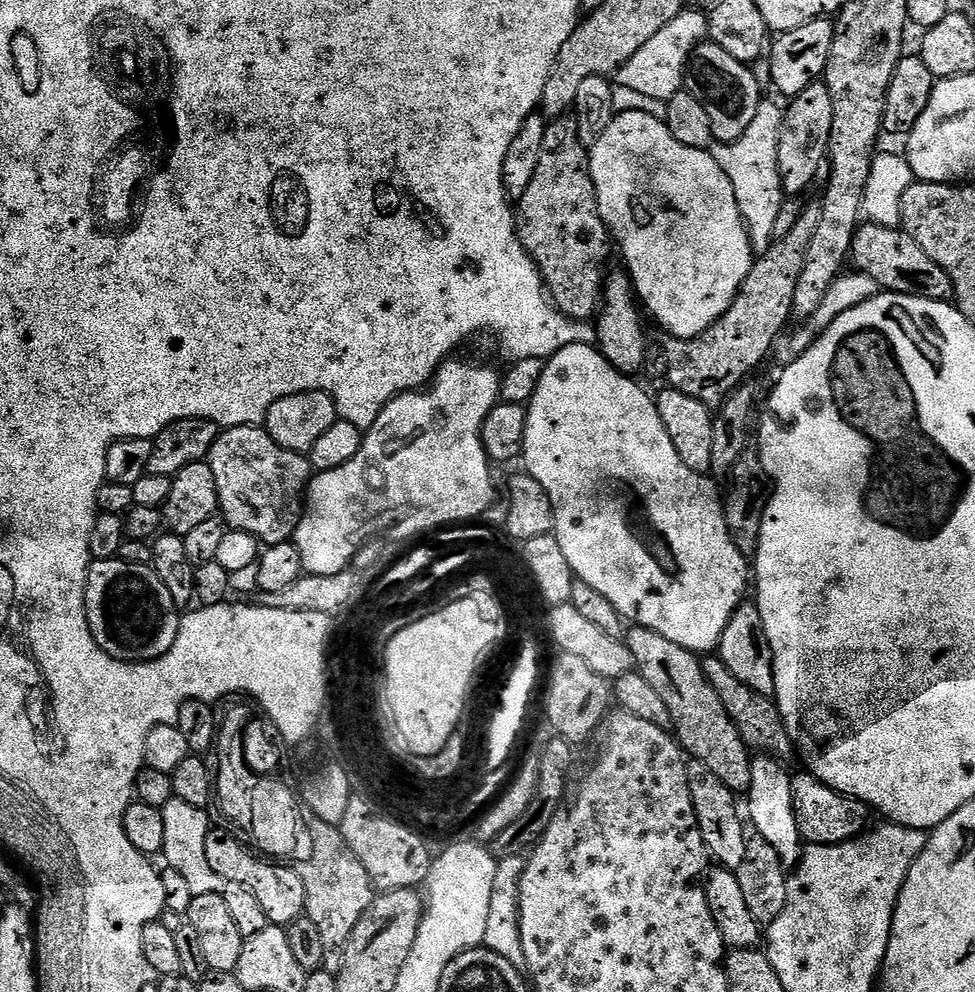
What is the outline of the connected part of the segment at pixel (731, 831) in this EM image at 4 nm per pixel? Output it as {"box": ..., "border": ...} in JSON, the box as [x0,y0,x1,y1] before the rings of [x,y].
{"box":[688,760,746,870],"border":[[[692,760],[688,766],[688,785],[694,802],[694,814],[698,818],[698,826],[702,830],[705,849],[713,861],[721,868],[735,870],[742,866],[742,858],[746,858],[746,828],[745,817],[736,809],[737,793],[732,792],[712,773],[705,764]]]}

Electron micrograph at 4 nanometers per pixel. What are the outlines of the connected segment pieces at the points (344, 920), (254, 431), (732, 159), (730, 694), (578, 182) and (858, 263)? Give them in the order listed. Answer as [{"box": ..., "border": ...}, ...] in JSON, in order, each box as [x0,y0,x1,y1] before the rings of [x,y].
[{"box":[286,827,374,974],"border":[[[313,827],[312,833],[302,840],[300,846],[296,846],[294,860],[286,867],[302,878],[302,886],[306,890],[305,913],[322,937],[323,971],[335,974],[340,971],[340,963],[344,961],[344,947],[354,926],[358,926],[358,918],[362,918],[362,914],[366,914],[372,905],[374,889],[370,874],[366,874],[366,866],[358,862],[339,831],[329,831],[332,833],[328,837],[324,837],[323,831],[323,827]]]},{"box":[206,426,314,546],"border":[[[238,426],[217,435],[206,462],[218,486],[219,515],[231,531],[250,534],[264,546],[286,544],[295,537],[308,481],[314,475],[301,453],[278,446],[263,427]]]},{"box":[710,98,786,254],"border":[[[768,98],[761,99],[758,114],[754,114],[754,122],[746,126],[746,134],[742,134],[742,138],[732,144],[716,142],[710,148],[714,162],[722,166],[726,178],[730,178],[730,186],[734,186],[734,198],[738,198],[738,210],[742,214],[744,225],[748,227],[752,251],[756,254],[767,252],[772,244],[774,222],[786,199],[778,174],[778,138],[783,121],[781,105],[776,105]]]},{"box":[703,655,794,758],"border":[[[709,655],[703,661],[703,665],[706,678],[714,686],[714,694],[718,694],[722,706],[726,706],[726,714],[730,714],[734,726],[740,731],[740,737],[744,739],[749,749],[773,758],[785,758],[784,756],[793,755],[794,745],[788,736],[784,719],[775,699],[758,694],[754,690],[750,690],[750,686],[738,682],[738,678],[734,678],[734,674],[730,674],[730,670],[726,670],[719,655]]]},{"box":[514,118,610,321],"border":[[[556,118],[548,124],[546,138],[542,138],[542,154],[538,154],[538,166],[534,166],[534,178],[526,194],[515,201],[514,215],[516,237],[520,239],[529,258],[536,263],[552,307],[571,320],[591,321],[602,304],[610,233],[598,210],[594,178],[590,174],[590,148],[582,142],[582,138],[578,138],[575,119]]]},{"box":[850,223,954,301],"border":[[[861,223],[852,243],[850,264],[857,272],[864,272],[885,292],[897,292],[918,298],[951,301],[954,296],[952,279],[934,262],[929,254],[910,238],[903,227],[887,228],[877,224]]]}]

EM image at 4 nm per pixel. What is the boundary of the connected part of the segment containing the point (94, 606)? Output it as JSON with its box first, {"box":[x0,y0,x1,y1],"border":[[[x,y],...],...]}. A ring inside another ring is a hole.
{"box":[84,560,181,662],"border":[[[92,560],[88,565],[86,578],[86,594],[84,595],[86,618],[90,622],[90,630],[98,642],[98,646],[106,654],[116,660],[129,662],[147,662],[156,660],[170,646],[174,646],[174,638],[178,638],[181,613],[176,607],[174,598],[170,598],[170,590],[162,586],[158,574],[146,564],[131,564],[115,560]]]}

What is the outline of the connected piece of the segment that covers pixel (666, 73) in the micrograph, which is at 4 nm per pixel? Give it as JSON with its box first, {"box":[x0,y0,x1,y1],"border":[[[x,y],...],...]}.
{"box":[615,11,708,102],"border":[[[703,11],[679,12],[674,22],[666,22],[666,26],[662,26],[662,30],[658,30],[658,34],[654,34],[654,38],[650,38],[650,42],[646,42],[646,46],[642,46],[642,50],[638,50],[634,58],[630,58],[630,62],[626,62],[615,72],[615,83],[626,90],[634,90],[635,93],[667,102],[684,88],[688,56],[707,35],[708,22]]]}

